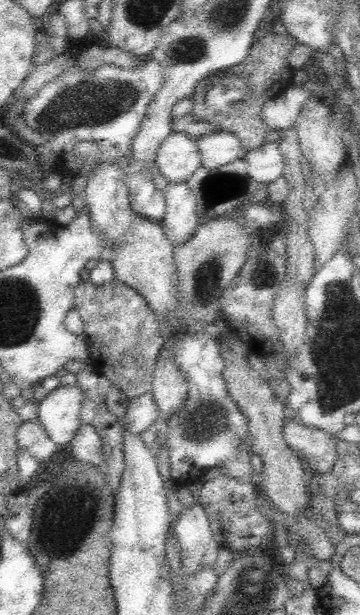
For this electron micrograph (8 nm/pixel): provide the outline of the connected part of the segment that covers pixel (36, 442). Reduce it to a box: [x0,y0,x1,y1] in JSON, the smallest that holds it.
[17,420,58,462]

